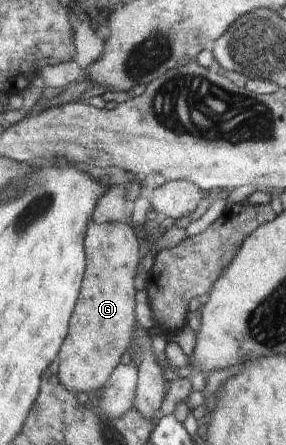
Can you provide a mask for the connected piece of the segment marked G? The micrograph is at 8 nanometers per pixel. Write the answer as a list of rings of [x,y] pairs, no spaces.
[[[91,221],[88,224],[88,230],[85,238],[85,250],[87,251],[87,268],[89,272],[85,272],[85,288],[81,288],[81,300],[77,300],[77,312],[73,312],[73,332],[69,332],[69,340],[65,340],[65,348],[61,348],[61,356],[59,356],[59,369],[57,376],[60,377],[61,384],[65,385],[70,391],[78,393],[89,393],[101,388],[107,384],[109,378],[112,376],[112,372],[115,370],[115,366],[119,364],[119,358],[123,356],[123,352],[127,350],[129,342],[131,342],[131,336],[133,336],[133,330],[135,330],[135,286],[133,286],[133,280],[135,280],[135,274],[137,274],[137,264],[139,264],[139,245],[137,242],[139,238],[136,232],[133,232],[134,228],[131,226],[125,226],[125,223],[118,222],[106,222],[101,223],[98,221]]]

